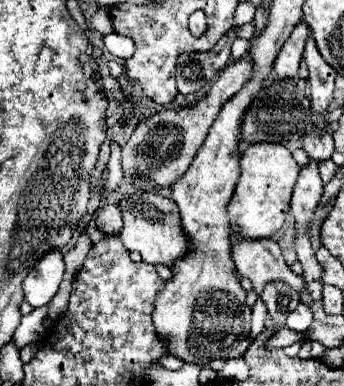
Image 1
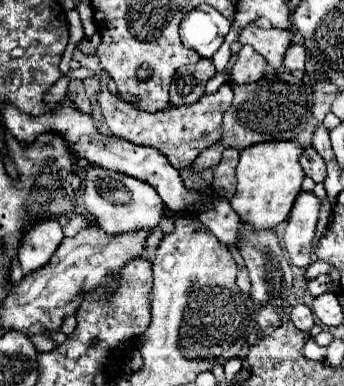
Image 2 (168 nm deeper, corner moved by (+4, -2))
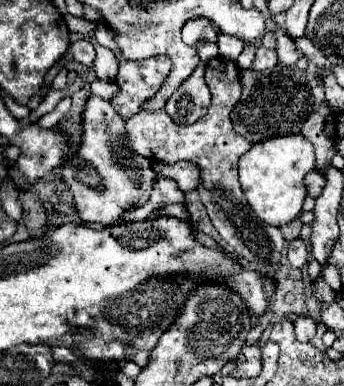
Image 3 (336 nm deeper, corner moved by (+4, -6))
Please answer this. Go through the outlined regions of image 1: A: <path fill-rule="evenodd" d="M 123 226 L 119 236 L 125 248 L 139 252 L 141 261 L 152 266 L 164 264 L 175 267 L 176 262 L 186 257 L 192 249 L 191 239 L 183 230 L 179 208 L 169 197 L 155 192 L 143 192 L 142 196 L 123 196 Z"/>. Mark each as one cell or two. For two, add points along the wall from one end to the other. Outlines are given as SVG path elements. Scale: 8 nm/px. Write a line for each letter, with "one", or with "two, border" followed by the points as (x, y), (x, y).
A: one

